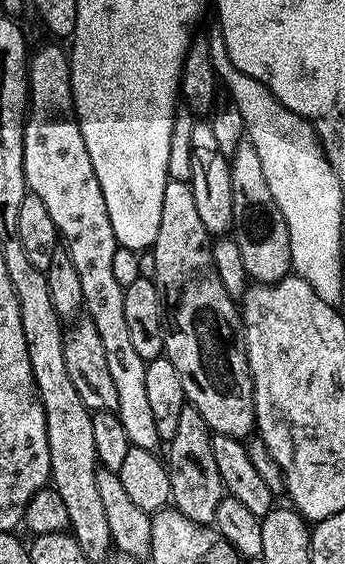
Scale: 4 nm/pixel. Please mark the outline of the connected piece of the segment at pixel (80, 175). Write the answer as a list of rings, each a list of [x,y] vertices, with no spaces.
[[[46,45],[38,54],[29,58],[30,63],[30,99],[28,116],[24,131],[24,175],[26,188],[31,193],[44,199],[52,223],[56,223],[64,248],[72,255],[72,264],[80,275],[82,304],[87,316],[96,323],[100,331],[100,340],[104,342],[104,356],[108,358],[108,371],[112,374],[112,383],[116,383],[118,392],[117,414],[124,431],[128,431],[131,445],[141,449],[157,450],[160,438],[156,423],[152,420],[152,410],[148,404],[148,394],[144,387],[146,362],[136,355],[130,336],[128,323],[124,319],[124,288],[116,283],[112,271],[112,257],[119,247],[116,235],[112,231],[112,219],[108,219],[108,203],[104,203],[104,191],[100,191],[100,179],[92,168],[92,159],[88,159],[88,147],[84,147],[84,135],[78,126],[78,116],[74,114],[74,96],[70,86],[70,58],[65,48],[58,45]]]

